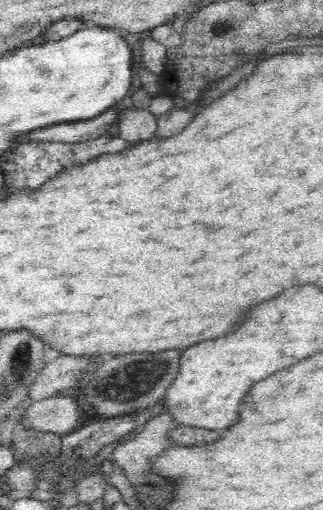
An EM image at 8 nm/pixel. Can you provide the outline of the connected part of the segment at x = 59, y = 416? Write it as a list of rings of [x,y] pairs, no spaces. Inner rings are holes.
[[[58,395],[36,401],[26,407],[22,424],[59,436],[72,433],[78,423],[78,401],[70,395]]]

